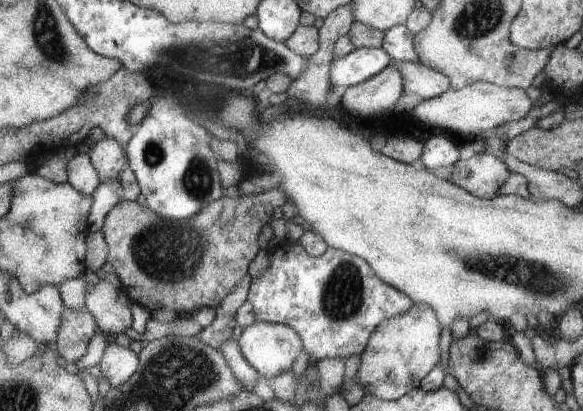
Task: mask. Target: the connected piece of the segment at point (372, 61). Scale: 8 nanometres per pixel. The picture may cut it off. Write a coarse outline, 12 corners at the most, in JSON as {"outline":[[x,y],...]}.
{"outline":[[355,48],[331,60],[331,86],[357,86],[383,72],[383,48]]}

